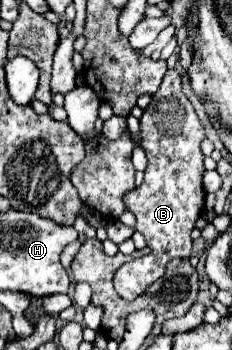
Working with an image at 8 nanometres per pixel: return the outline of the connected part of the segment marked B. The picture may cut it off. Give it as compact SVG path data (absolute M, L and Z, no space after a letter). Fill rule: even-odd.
M173 68L165 74L159 92L153 96L141 118L141 148L149 158L145 180L139 188L133 188L123 196L127 210L137 218L135 228L145 236L147 246L151 248L149 256L131 260L117 270L115 290L125 300L135 300L155 280L159 280L165 274L169 260L191 256L191 230L195 228L195 220L201 216L205 204L203 138L205 128L181 90L181 74Z

